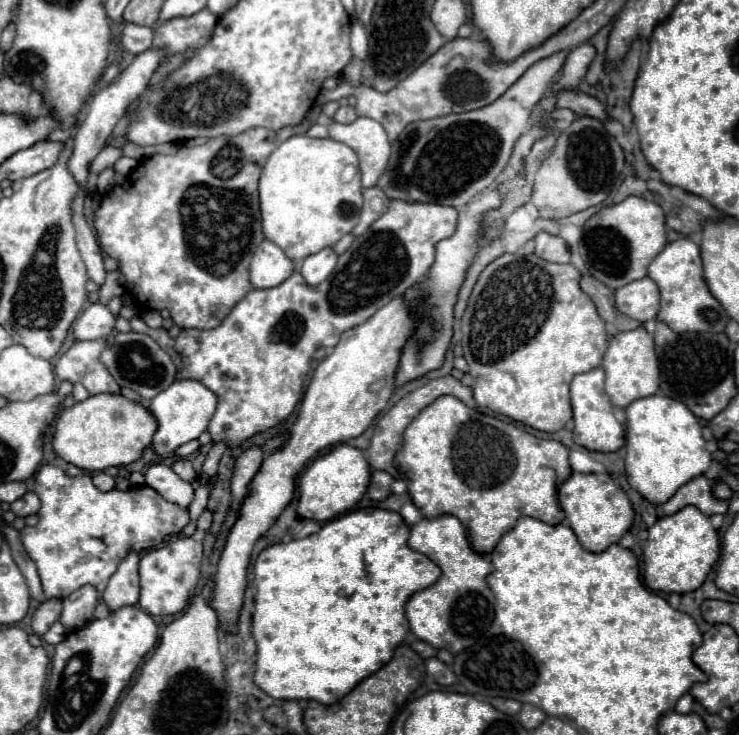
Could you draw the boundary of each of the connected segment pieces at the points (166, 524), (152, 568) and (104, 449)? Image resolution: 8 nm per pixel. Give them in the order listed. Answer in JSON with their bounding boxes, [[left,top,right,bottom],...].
[[21,464,189,598],[139,510,213,616],[53,394,157,470]]

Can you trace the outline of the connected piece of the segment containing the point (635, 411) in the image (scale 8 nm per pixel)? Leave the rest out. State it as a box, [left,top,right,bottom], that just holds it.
[625,396,713,504]

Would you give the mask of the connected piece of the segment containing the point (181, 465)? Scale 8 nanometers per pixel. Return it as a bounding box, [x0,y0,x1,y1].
[171,458,197,482]

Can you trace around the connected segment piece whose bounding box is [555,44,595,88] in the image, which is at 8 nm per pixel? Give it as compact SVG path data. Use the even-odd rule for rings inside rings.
M581 44L581 46L573 48L567 56L561 78L555 82L557 88L577 88L579 80L587 72L587 66L593 60L593 56L595 56L595 48L591 44Z

